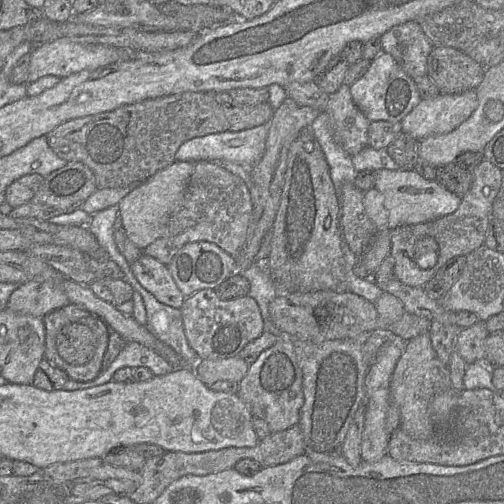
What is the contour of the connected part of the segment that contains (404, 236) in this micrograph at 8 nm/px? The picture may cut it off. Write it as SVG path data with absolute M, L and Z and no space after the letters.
M483 159L473 171L473 181L470 189L461 197L456 211L419 224L403 225L390 231L391 250L389 255L394 258L394 277L404 285L414 288L424 288L438 270L449 260L466 256L484 244L490 221L492 219L492 205L499 194L502 185L502 169L486 159Z

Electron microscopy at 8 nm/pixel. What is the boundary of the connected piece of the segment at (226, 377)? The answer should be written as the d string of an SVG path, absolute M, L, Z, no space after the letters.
M238 355L226 359L199 359L193 369L207 386L217 381L232 381L239 384L247 374L249 365Z

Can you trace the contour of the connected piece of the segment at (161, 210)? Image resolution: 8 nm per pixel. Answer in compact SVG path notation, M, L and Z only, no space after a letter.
M191 162L172 163L133 189L118 204L125 234L128 240L141 250L163 234L169 220L181 208L195 164Z

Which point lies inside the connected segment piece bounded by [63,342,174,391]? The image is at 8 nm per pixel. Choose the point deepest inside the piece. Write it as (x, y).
(133, 355)

